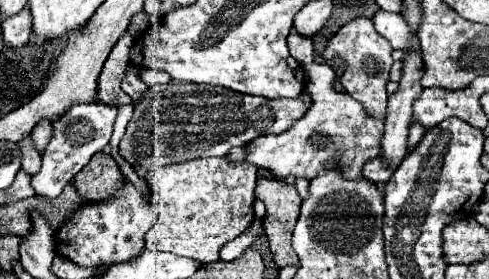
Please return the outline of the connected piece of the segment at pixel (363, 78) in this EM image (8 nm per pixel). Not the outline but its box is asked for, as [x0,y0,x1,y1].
[324,18,392,116]

